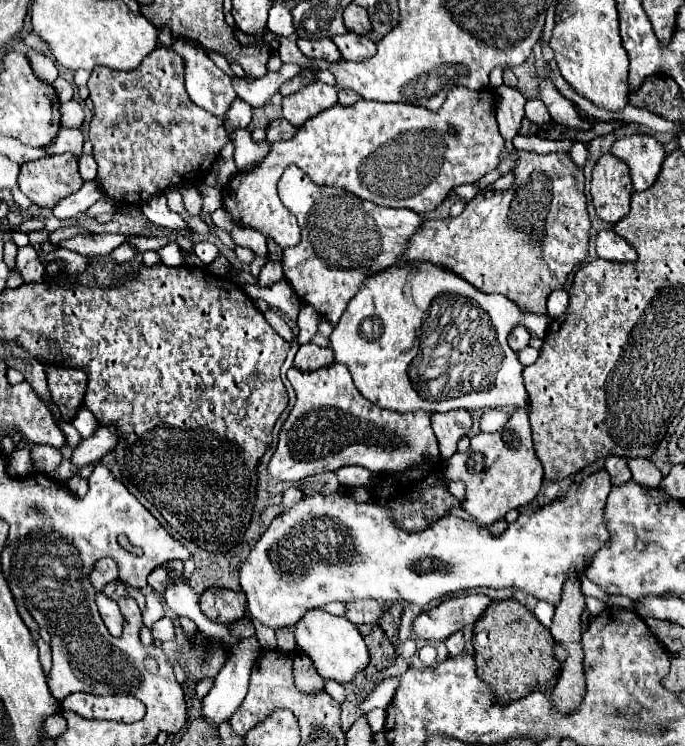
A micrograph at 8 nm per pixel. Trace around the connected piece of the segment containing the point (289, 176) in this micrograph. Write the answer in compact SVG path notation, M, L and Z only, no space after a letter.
M289 166L285 170L285 174L281 176L279 198L297 216L299 226L301 226L301 242L297 246L283 250L285 278L293 286L293 290L301 298L301 302L313 306L331 324L339 322L349 300L359 292L365 278L391 268L401 258L401 252L403 252L407 240L417 232L417 226L421 226L421 216L415 214L413 210L381 208L373 202L361 200L359 196L355 196L343 188L317 186L297 166Z

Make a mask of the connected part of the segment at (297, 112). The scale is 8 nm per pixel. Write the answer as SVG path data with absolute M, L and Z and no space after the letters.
M313 82L303 86L299 92L283 98L283 118L293 126L303 126L309 118L337 104L335 86Z

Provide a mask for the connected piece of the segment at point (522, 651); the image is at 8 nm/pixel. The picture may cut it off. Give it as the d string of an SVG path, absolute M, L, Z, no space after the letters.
M515 598L493 602L475 624L475 632L481 630L489 632L489 644L487 658L477 662L477 676L493 688L501 702L523 698L535 690L547 692L555 686L561 672L561 664L553 652L555 640L549 628L537 622L533 612L529 612L523 604L519 604Z

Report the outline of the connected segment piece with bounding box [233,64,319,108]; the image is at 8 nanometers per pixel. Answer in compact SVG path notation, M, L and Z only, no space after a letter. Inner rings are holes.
M283 64L281 70L277 72L267 72L263 78L255 80L255 82L245 82L243 78L235 78L233 86L239 94L241 100L245 100L247 104L251 104L253 108L263 106L277 90L283 82L295 78L301 72L317 72L319 66L317 64L307 64L307 66L299 66L299 64Z

